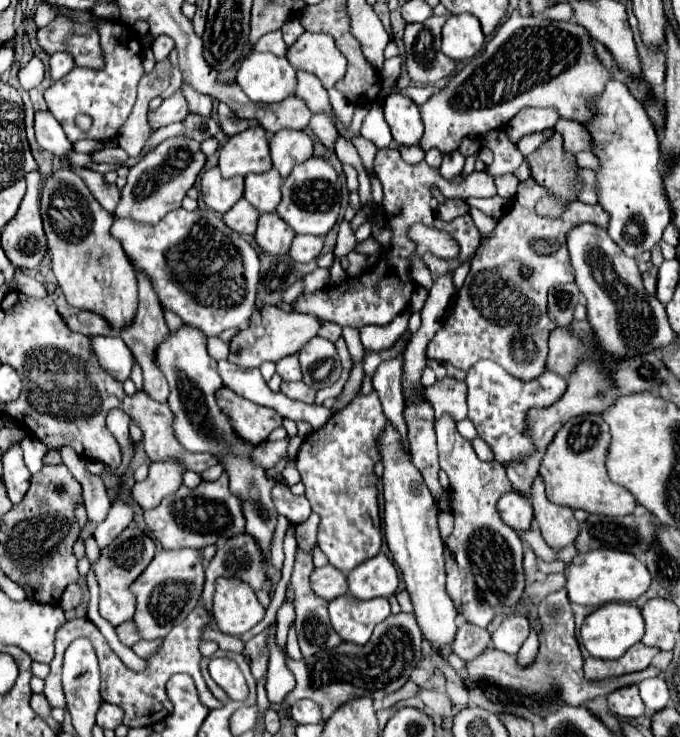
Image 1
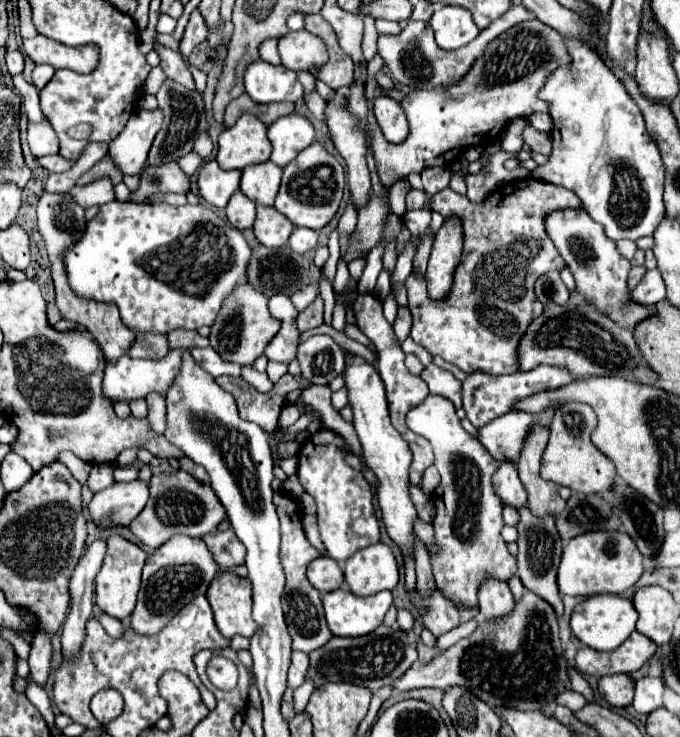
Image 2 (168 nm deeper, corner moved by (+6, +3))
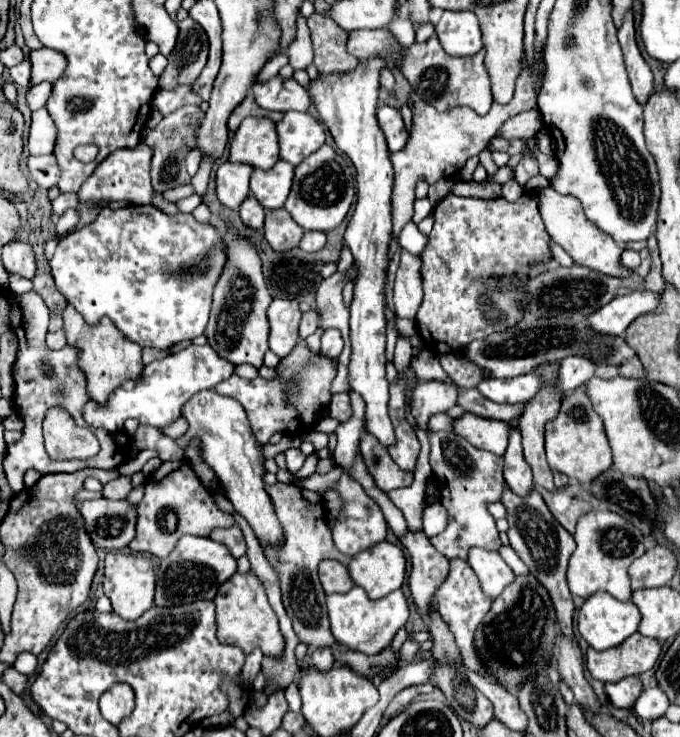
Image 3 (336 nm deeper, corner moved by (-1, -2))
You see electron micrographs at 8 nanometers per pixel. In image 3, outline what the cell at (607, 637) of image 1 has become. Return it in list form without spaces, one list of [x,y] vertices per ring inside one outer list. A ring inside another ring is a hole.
[[[593,594],[579,610],[577,628],[595,650],[607,650],[637,632],[639,620],[639,608],[631,600],[617,602],[611,594]]]

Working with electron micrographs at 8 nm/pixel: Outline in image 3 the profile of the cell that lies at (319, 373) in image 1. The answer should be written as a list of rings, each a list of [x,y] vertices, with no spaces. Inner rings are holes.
[[[329,328],[325,330],[323,338],[321,338],[321,352],[329,358],[337,358],[343,350],[343,338],[341,332],[337,328]]]

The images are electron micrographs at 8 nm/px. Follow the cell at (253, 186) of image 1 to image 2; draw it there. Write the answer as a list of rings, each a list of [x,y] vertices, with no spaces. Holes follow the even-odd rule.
[[[272,161],[250,165],[242,169],[242,181],[240,181],[240,191],[254,203],[258,205],[274,205],[276,193],[280,189],[280,177],[282,169],[274,165]]]

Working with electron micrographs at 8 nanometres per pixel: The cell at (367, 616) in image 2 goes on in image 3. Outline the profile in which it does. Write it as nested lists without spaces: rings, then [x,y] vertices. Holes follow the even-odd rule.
[[[353,586],[345,594],[329,594],[327,596],[327,608],[329,608],[329,622],[331,622],[331,634],[337,642],[347,646],[349,650],[357,650],[363,654],[379,654],[385,650],[399,628],[403,628],[409,620],[409,604],[403,590],[393,590],[391,594],[371,600],[365,590],[359,586]]]

